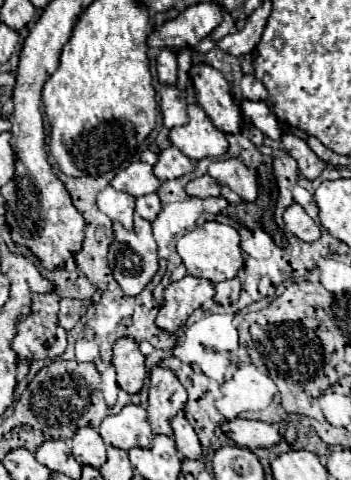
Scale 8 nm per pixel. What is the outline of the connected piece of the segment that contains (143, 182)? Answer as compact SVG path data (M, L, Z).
M137 161L137 163L131 163L129 167L121 169L113 183L111 183L117 191L123 191L123 193L129 193L133 197L143 197L143 195L149 195L149 193L155 193L161 183L159 179L153 175L153 167L143 163L143 161Z

